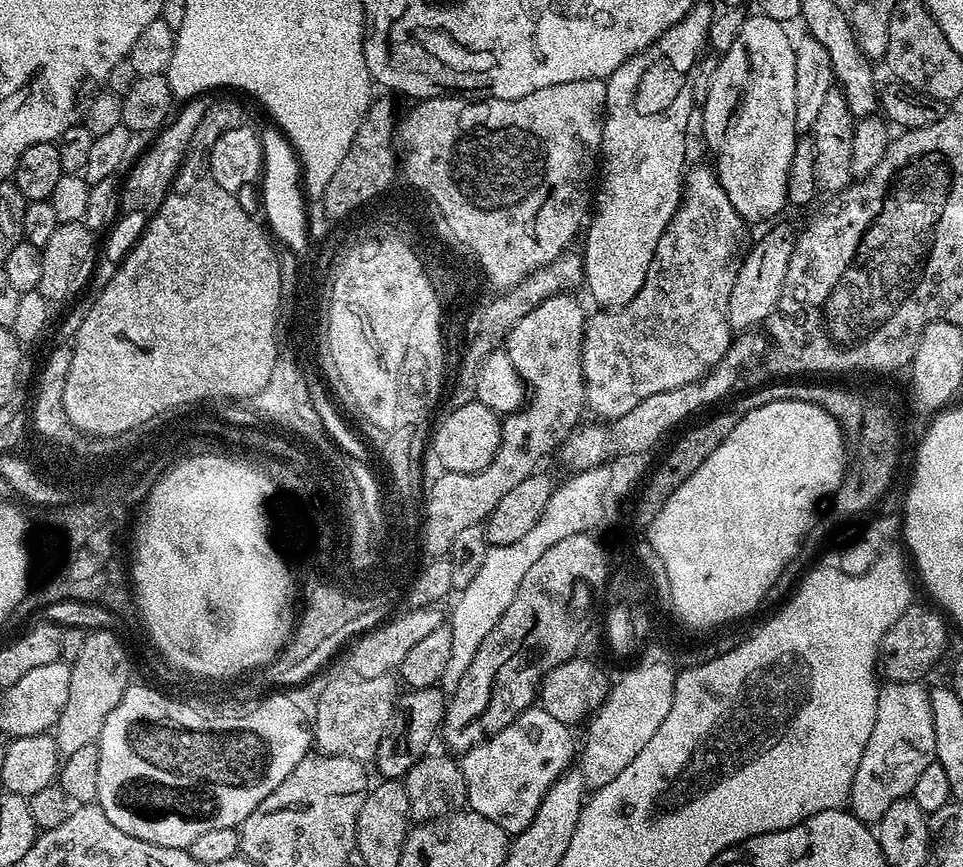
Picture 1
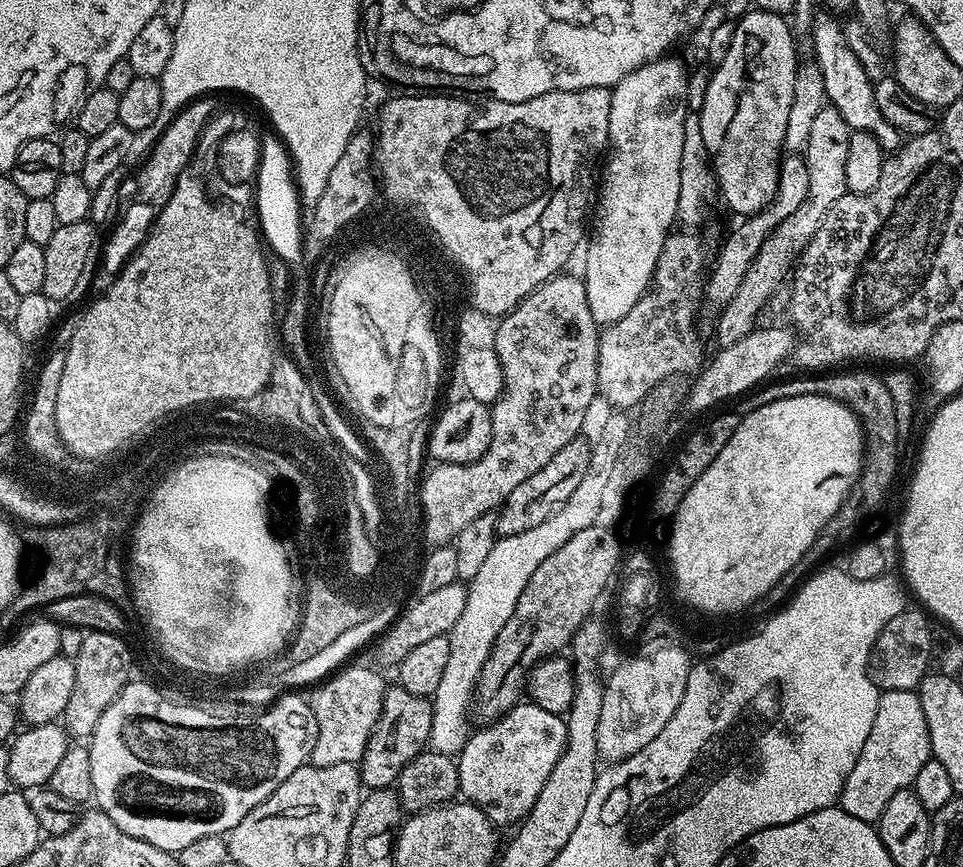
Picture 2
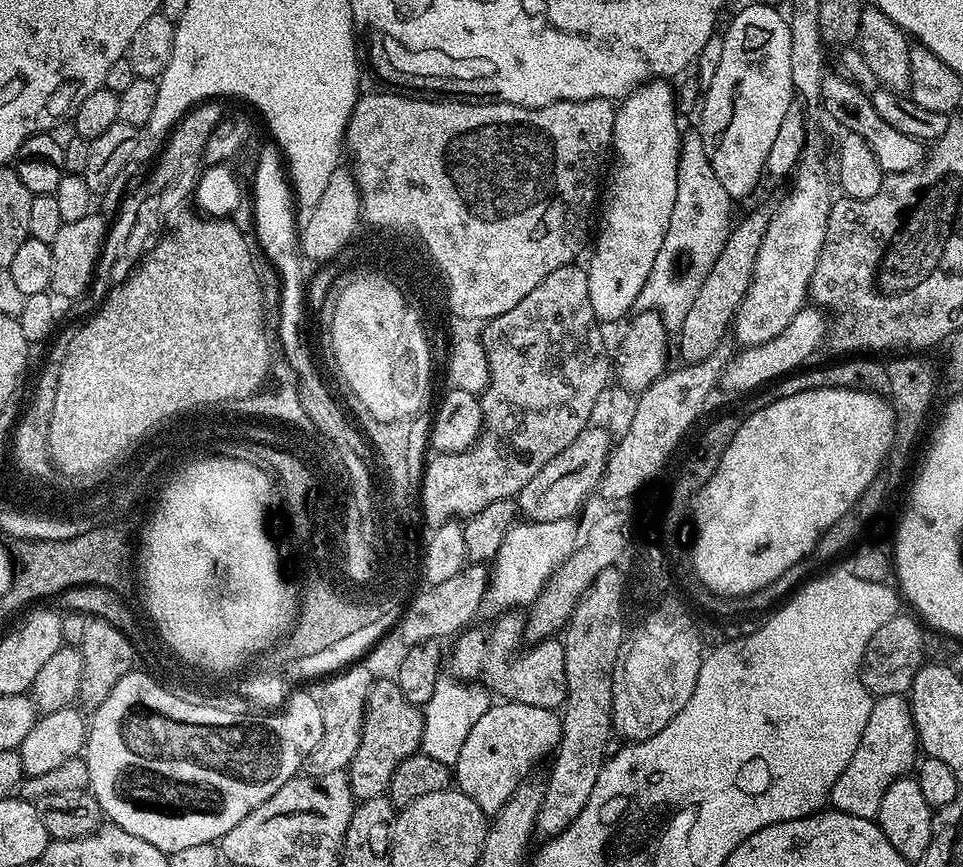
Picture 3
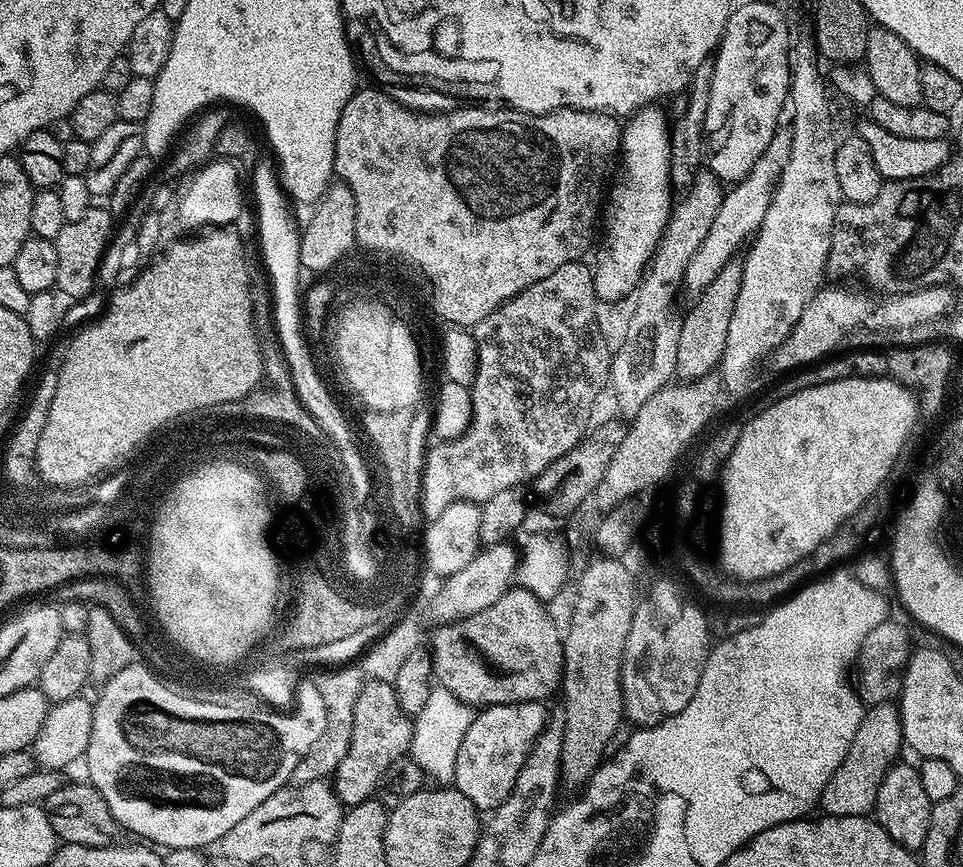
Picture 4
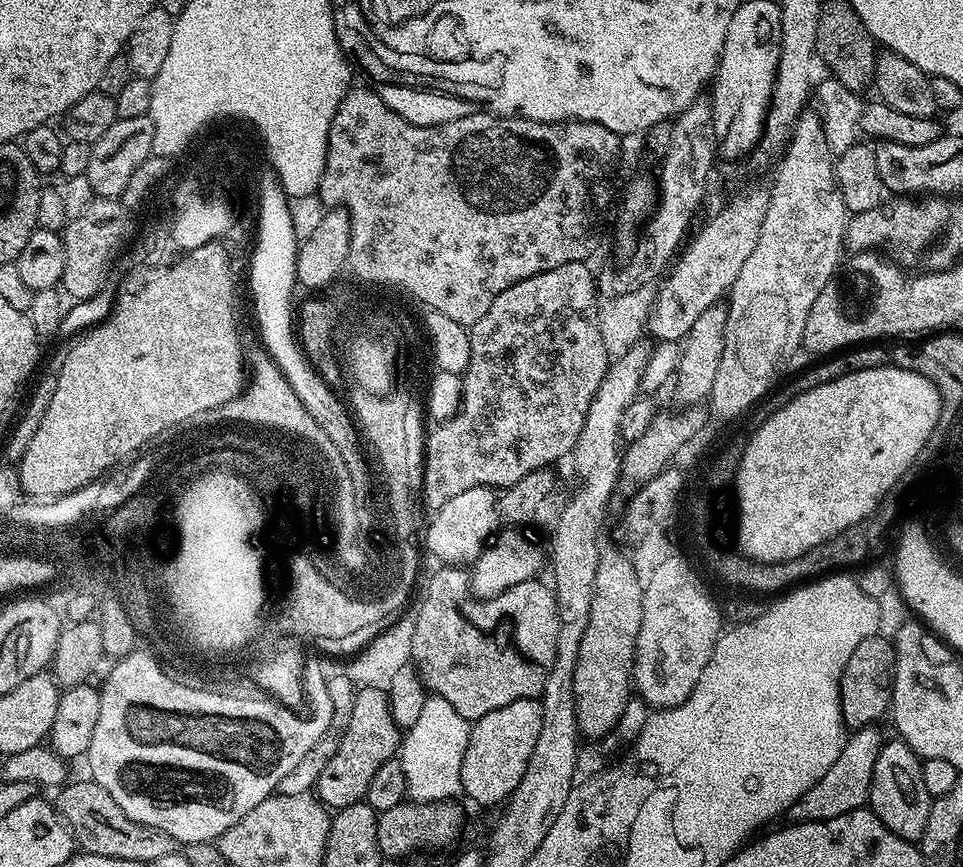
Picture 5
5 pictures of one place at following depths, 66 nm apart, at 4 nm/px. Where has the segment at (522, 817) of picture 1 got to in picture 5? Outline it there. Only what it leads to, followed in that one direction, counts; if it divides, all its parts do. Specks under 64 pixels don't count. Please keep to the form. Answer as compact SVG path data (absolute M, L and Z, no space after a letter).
M536 698L515 700L475 721L467 733L466 754L462 758L463 795L476 804L503 805L522 782L526 762L530 762L534 742L538 742L538 730L542 730L542 708Z

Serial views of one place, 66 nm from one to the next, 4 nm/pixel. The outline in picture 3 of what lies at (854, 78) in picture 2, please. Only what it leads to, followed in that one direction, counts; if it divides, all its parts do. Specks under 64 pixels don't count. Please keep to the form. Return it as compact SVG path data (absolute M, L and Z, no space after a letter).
M832 74L825 75L822 82L821 107L827 114L847 132L858 134L866 140L874 152L878 164L886 174L893 172L905 172L908 169L916 168L926 155L925 145L910 138L909 135L901 134L887 125L874 110L872 99L856 82L850 78L840 80Z

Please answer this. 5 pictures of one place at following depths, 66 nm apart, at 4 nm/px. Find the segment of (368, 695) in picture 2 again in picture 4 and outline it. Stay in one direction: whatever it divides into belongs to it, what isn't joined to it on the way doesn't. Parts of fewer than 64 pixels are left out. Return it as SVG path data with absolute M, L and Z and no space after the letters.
M340 666L335 670L328 670L324 677L317 682L316 688L320 691L320 700L324 714L324 729L322 734L310 746L308 753L294 766L292 771L292 784L305 784L315 780L328 780L336 770L336 767L346 755L350 747L351 727L354 723L354 706L358 701L359 691L366 681L364 673L359 667Z

